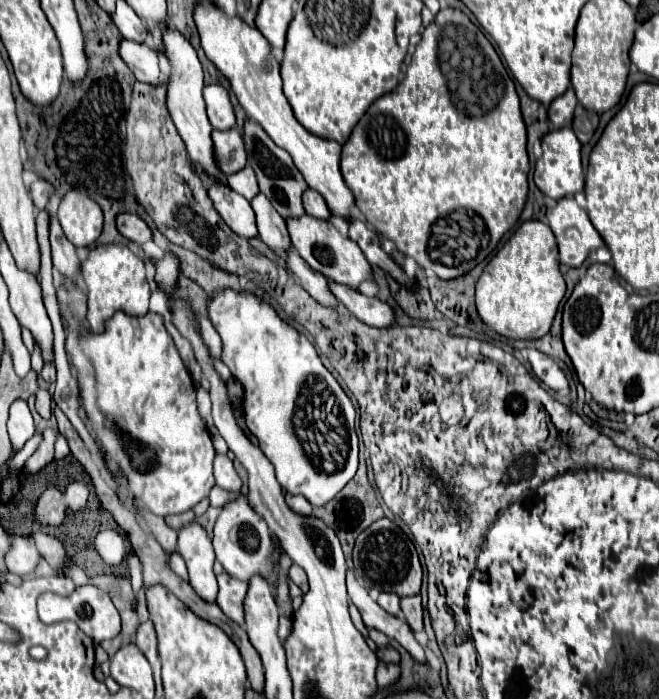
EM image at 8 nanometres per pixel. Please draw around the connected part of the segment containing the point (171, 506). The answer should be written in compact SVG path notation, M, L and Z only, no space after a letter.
M62 277L62 283L56 283L56 297L66 325L68 361L80 387L82 411L92 435L128 479L128 487L140 505L160 517L192 509L198 501L208 497L214 487L212 463L216 453L210 433L196 409L196 385L166 331L162 315L146 313L142 317L132 317L118 311L102 333L94 333L86 325L86 291L78 283Z

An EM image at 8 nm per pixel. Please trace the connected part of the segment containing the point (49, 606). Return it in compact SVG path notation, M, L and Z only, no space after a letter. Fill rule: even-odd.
M76 587L76 591L70 597L56 597L54 603L48 603L46 595L40 595L38 599L38 615L44 623L54 623L54 621L64 621L72 619L88 637L94 639L94 643L100 643L104 639L114 639L120 633L120 613L110 601L108 593L98 589L98 587Z

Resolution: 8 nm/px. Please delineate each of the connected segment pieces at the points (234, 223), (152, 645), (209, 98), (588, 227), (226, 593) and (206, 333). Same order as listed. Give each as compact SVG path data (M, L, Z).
M194 167L194 169L202 177L202 181L208 185L208 195L214 201L214 207L220 213L220 217L226 221L226 225L240 237L246 237L246 239L258 237L256 217L254 217L254 211L250 207L250 201L246 201L236 191L214 183L198 167Z
M152 621L140 623L136 631L136 647L148 657L152 669L154 669L154 679L160 683L160 657L158 657L158 639L156 639L156 629L152 629Z
M222 85L204 87L204 101L206 101L208 119L214 129L228 131L236 125L236 113L230 101L230 93Z
M562 197L546 211L548 225L556 237L560 261L568 267L580 267L590 249L604 245L602 237L588 219L588 213L574 201L574 197Z
M228 573L218 575L218 585L220 585L220 593L216 603L222 605L222 611L236 621L238 625L244 625L244 611L242 611L242 601L246 595L248 585L244 581L238 581L234 577L230 577Z
M198 315L198 317L200 317L200 333L202 333L202 337L204 337L204 339L206 339L206 343L208 343L212 357L220 360L222 342L218 331L216 331L212 323L210 323L210 319L208 319L208 317L202 317L202 315Z

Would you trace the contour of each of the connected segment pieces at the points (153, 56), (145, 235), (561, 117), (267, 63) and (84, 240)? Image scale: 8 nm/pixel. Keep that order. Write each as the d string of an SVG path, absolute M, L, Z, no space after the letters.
M122 41L120 43L120 55L136 75L140 83L148 83L152 87L164 83L162 71L158 65L158 53L146 45L146 43L134 43L134 41Z
M122 213L122 215L118 215L116 217L116 227L118 227L118 231L126 239L136 241L138 245L144 245L144 243L148 243L152 239L152 229L136 213Z
M568 89L564 95L556 97L556 99L548 105L548 121L550 121L556 129L570 125L576 103L578 103L578 101L576 101L574 91Z
M200 3L194 11L194 21L206 57L230 79L230 85L248 117L254 119L276 145L292 155L294 165L302 171L308 187L316 189L326 199L332 215L340 215L344 219L350 217L350 205L354 203L354 197L340 175L342 145L312 135L296 121L290 103L282 93L278 71L280 63L270 55L270 43L264 39L264 35L256 27L248 27L242 19L228 17L220 7L212 3Z
M68 191L58 207L58 221L72 245L88 247L100 237L104 215L100 205L88 195Z

